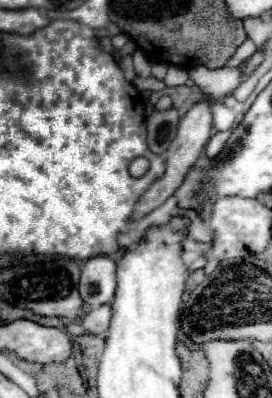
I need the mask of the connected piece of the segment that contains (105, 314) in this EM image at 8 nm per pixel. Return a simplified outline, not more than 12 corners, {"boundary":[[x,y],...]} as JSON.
{"boundary":[[111,304],[93,308],[83,328],[93,334],[109,328]]}

